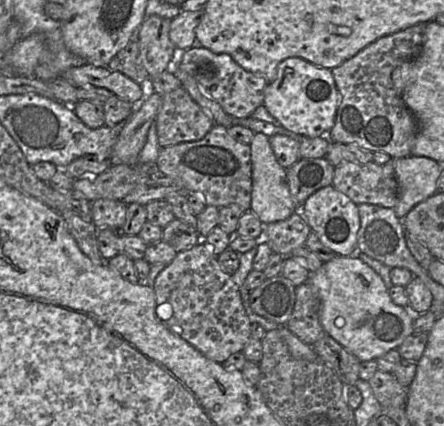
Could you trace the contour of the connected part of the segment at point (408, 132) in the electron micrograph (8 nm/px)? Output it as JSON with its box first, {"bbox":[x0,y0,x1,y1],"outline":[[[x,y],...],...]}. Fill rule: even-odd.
{"bbox":[326,23,426,159],"outline":[[[418,23],[404,30],[380,37],[352,58],[331,69],[340,94],[335,124],[326,135],[331,142],[355,144],[361,149],[371,152],[385,152],[393,159],[411,155],[418,132],[418,123],[395,89],[391,75],[395,68],[413,61],[419,56],[424,42],[425,27],[426,23]]]}

